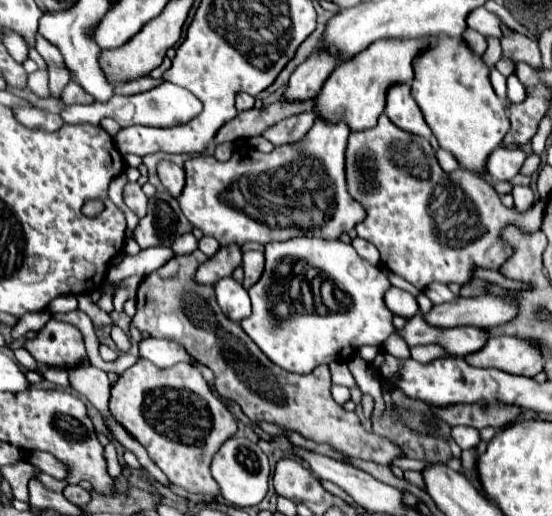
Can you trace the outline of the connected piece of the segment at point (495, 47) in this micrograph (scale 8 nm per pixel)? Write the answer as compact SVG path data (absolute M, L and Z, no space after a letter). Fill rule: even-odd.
M488 37L488 48L482 56L483 61L485 64L489 66L495 66L495 64L500 60L502 57L502 49L500 46L499 39L495 37Z

